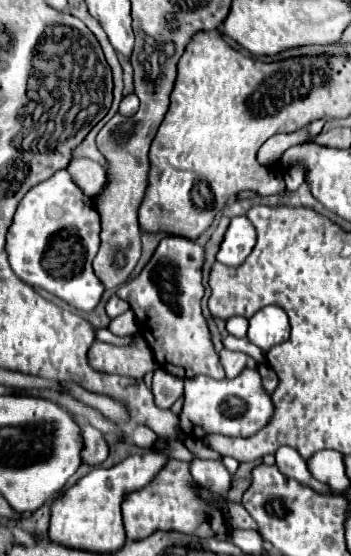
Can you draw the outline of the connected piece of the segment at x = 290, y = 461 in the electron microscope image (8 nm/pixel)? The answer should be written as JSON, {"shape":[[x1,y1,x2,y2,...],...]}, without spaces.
{"shape":[[282,446,276,452,276,462,282,468,282,472,286,472,286,476,294,476,300,482,308,482,312,488,318,488,318,492,326,492,326,486,324,484,314,482,314,478,308,472,306,460,292,446]]}

